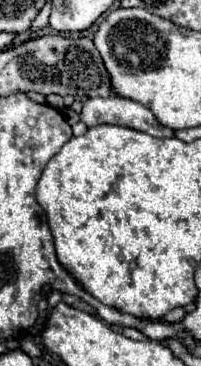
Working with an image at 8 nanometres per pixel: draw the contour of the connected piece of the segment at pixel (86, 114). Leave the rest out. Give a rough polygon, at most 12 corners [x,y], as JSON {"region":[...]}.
{"region":[[126,97],[86,99],[80,121],[174,137],[148,107]]}

